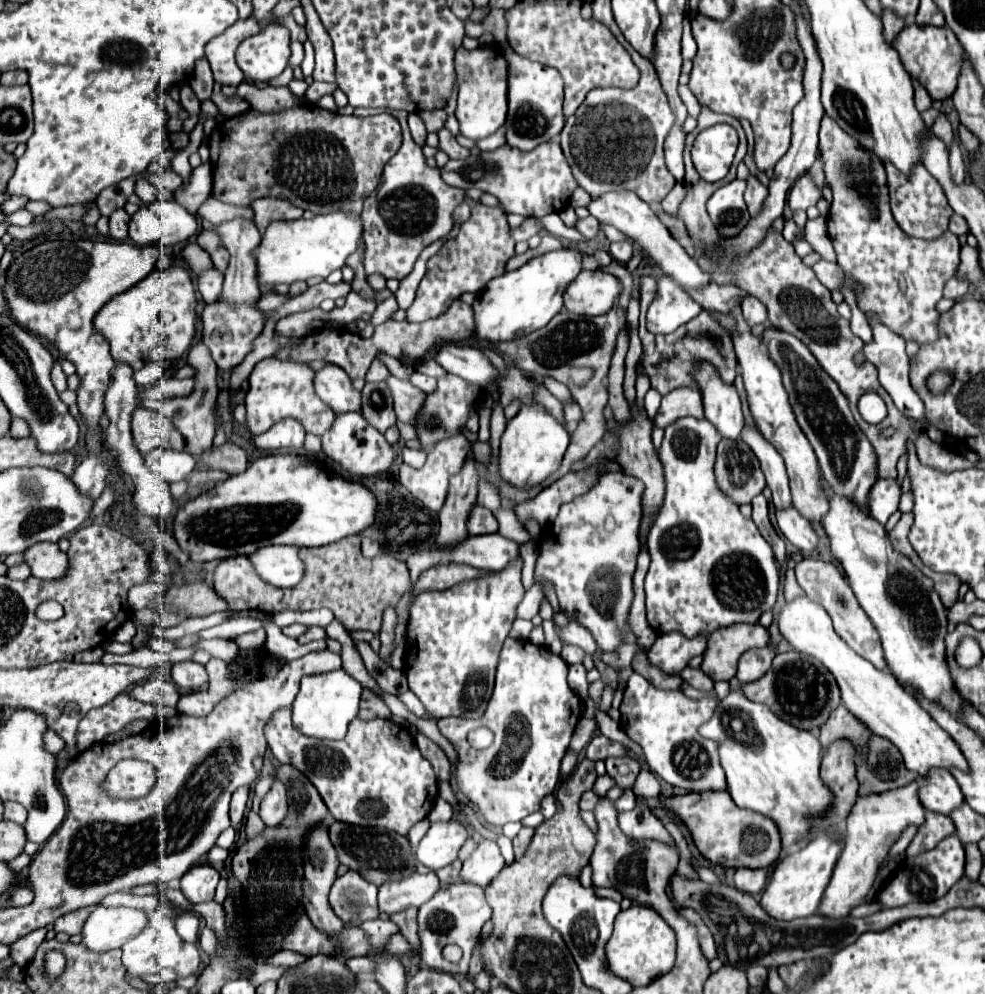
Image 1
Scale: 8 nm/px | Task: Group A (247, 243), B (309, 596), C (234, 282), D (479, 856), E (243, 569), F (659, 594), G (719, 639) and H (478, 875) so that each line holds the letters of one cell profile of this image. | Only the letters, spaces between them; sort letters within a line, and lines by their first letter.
A C
B E
D H
F
G

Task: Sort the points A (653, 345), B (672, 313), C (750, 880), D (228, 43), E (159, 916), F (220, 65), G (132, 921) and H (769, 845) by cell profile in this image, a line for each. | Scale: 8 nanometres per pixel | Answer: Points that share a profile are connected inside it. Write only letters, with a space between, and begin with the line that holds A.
A
B
C
D F
E
G
H

